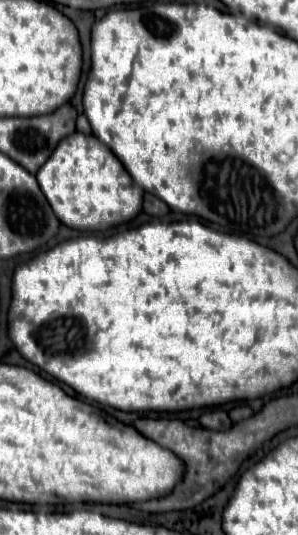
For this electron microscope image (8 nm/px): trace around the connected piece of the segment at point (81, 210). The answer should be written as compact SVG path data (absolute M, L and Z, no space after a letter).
M73 132L63 138L35 176L55 216L75 230L101 232L131 220L141 210L143 190L131 180L117 156L93 134Z

